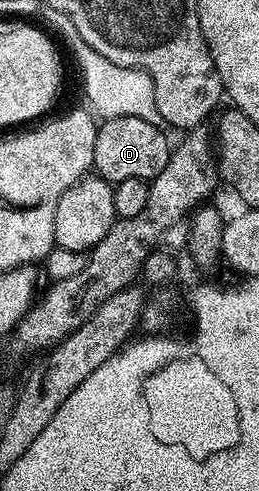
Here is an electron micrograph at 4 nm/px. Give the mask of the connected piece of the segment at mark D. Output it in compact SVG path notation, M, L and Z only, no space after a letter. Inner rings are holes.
M140 117L105 120L98 127L93 170L111 185L129 179L153 181L160 169L168 165L168 157L172 150L172 143L166 140L165 133L167 134L162 127L152 125L148 121L140 121Z

